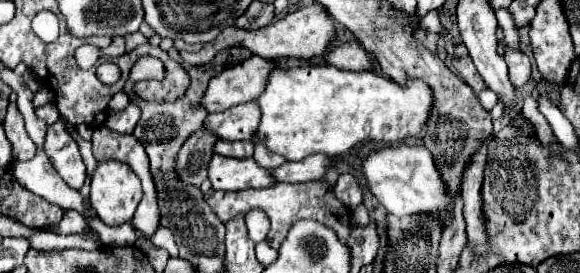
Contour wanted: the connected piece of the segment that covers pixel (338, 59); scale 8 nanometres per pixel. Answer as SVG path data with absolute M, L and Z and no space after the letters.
M347 41L337 45L333 51L329 51L325 57L327 65L333 65L341 71L353 71L353 73L361 73L361 71L371 71L375 73L375 63L371 59L371 55L363 49L363 45L359 41Z

